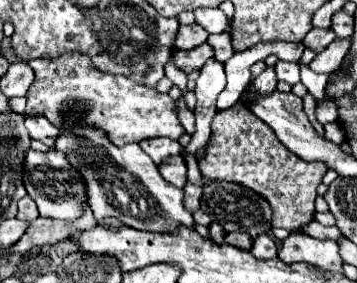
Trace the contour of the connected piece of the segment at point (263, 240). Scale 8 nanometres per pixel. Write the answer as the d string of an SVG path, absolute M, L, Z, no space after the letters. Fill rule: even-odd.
M262 233L254 239L254 245L252 245L252 253L254 257L258 259L274 259L276 257L276 243L270 235Z

